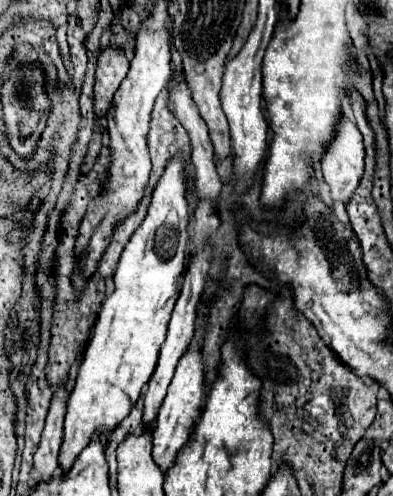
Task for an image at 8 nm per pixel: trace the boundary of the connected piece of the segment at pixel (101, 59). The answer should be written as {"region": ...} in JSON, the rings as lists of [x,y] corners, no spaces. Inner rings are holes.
{"region":[[[103,46],[103,50],[97,56],[97,68],[95,68],[95,86],[93,86],[93,106],[97,122],[105,132],[105,116],[109,112],[109,104],[113,102],[113,94],[117,92],[121,80],[125,78],[129,70],[129,58],[125,50]]]}

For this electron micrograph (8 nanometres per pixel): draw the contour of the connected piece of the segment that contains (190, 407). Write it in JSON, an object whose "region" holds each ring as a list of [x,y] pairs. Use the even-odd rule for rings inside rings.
{"region":[[[191,340],[189,348],[185,350],[185,354],[181,356],[181,360],[177,364],[177,372],[169,384],[169,392],[167,392],[161,408],[159,408],[157,424],[155,424],[155,432],[153,432],[153,460],[157,462],[157,466],[163,472],[173,464],[175,454],[187,442],[191,426],[201,412],[203,398],[205,398],[205,370],[201,368],[201,356],[197,356],[197,344],[193,344],[193,340]]]}

